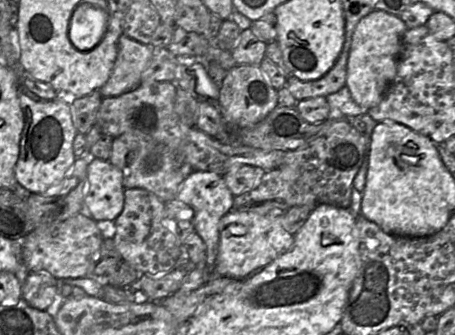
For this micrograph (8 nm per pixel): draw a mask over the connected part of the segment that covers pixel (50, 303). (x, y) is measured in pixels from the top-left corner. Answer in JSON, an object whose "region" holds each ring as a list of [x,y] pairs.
{"region":[[[30,272],[22,283],[22,298],[30,307],[47,311],[54,319],[66,299],[59,295],[59,281],[48,272]]]}

